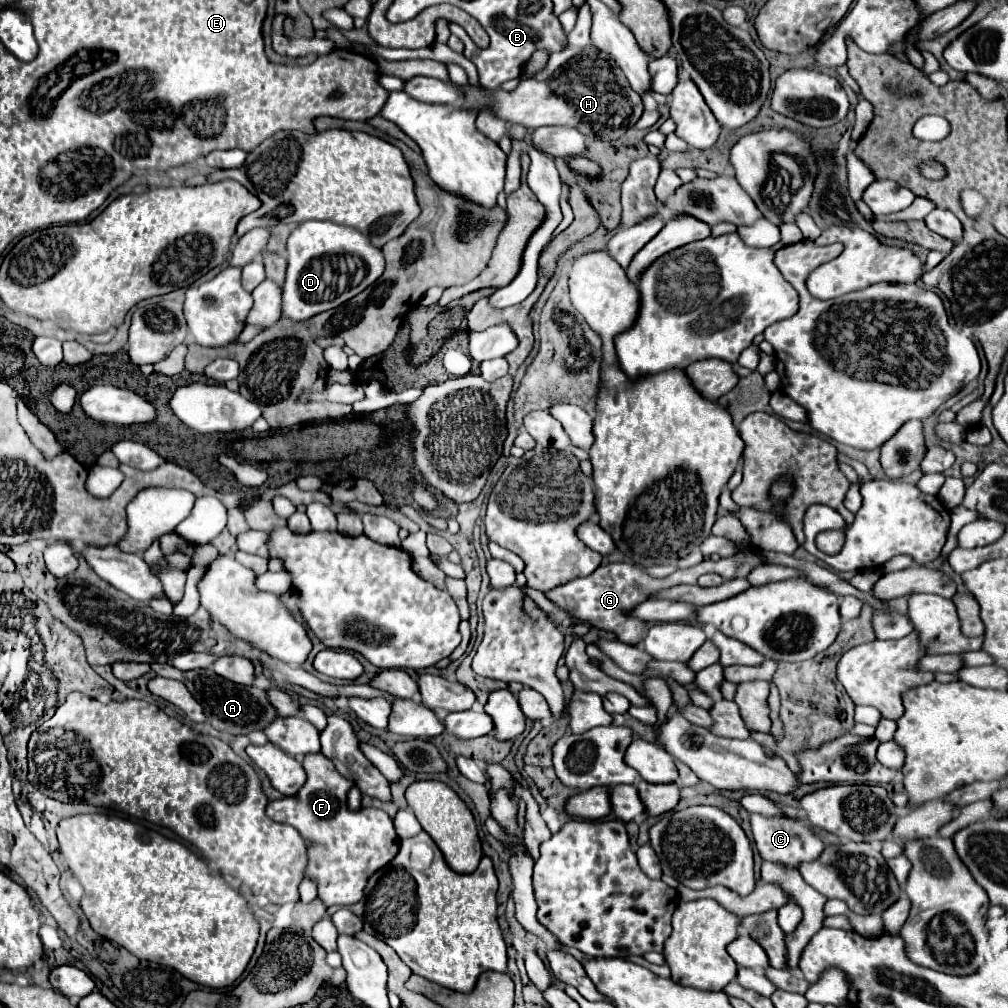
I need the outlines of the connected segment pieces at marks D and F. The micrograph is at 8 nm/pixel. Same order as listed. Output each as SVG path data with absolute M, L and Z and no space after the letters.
M306 221L288 237L288 273L282 295L282 315L304 321L334 309L362 293L382 273L384 255L364 233L332 221Z
M308 753L302 765L308 773L304 787L294 797L270 801L266 813L274 821L292 825L308 841L306 877L316 879L318 897L324 905L352 905L364 897L368 877L394 859L400 841L392 819L382 809L350 811L346 807L346 793L354 783L342 777L328 757L322 753Z

